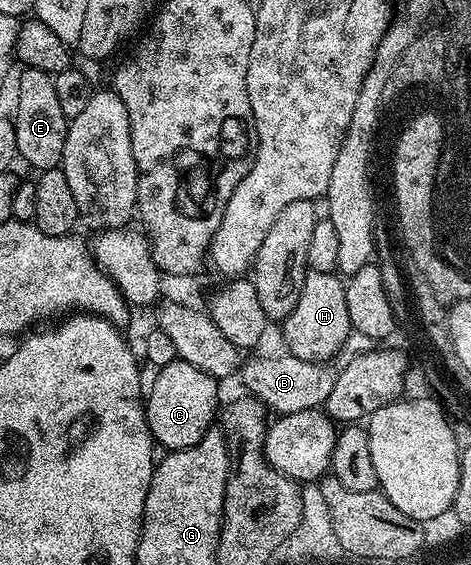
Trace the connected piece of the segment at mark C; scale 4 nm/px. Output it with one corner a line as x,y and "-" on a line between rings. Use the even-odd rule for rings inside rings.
183,361
172,362
156,371
153,383
148,383
144,395
145,419
149,432
158,447
165,446
166,451
191,448
203,440
203,436
214,425
219,414
217,406
218,379
207,372
195,368
195,364

